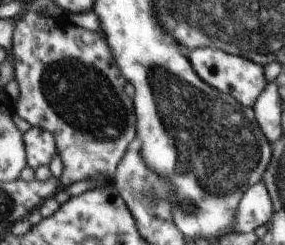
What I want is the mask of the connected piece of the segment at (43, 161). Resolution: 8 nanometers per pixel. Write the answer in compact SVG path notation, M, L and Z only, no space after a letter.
M32 127L23 133L23 140L27 153L27 165L31 168L48 166L57 154L55 137L46 130Z

